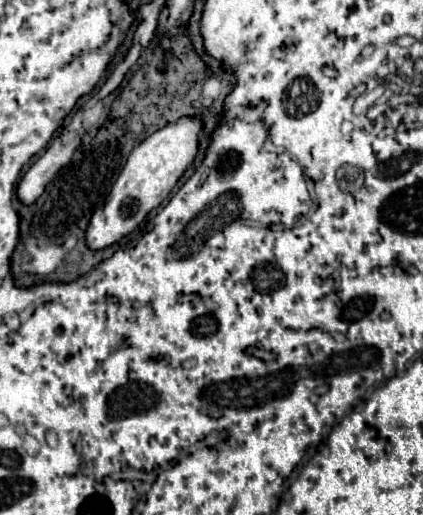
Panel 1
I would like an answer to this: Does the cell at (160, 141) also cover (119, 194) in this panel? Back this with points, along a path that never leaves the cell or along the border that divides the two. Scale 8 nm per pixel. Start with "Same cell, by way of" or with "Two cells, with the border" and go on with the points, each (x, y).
Same cell, by way of (119, 186)

